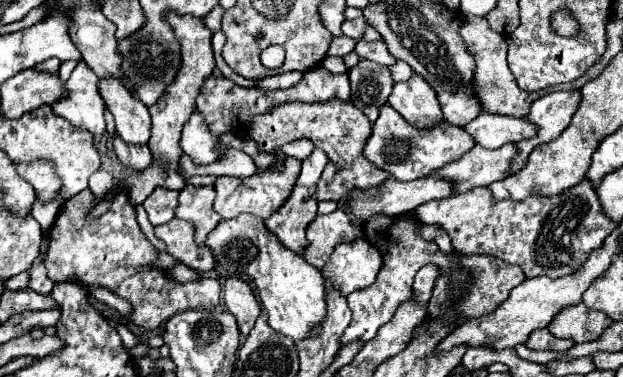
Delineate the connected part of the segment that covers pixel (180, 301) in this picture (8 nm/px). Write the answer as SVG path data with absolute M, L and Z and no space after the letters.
M84 189L80 195L68 199L64 203L64 207L60 207L60 215L56 217L52 229L50 229L50 241L48 241L48 249L46 249L46 257L44 257L44 265L48 269L48 277L54 283L60 281L74 281L80 283L84 287L88 285L100 285L110 289L112 293L116 293L118 297L126 299L134 311L132 311L132 323L152 331L158 329L162 323L166 323L172 315L180 313L180 311L188 311L188 309L214 309L220 303L220 283L212 277L202 277L200 281L194 283L178 283L172 277L166 275L166 271L160 269L152 269L150 263L156 259L156 249L150 245L150 241L146 239L146 235L140 231L140 225L136 221L136 209L134 205L128 201L128 197L124 193L116 193L110 199L110 207L104 215L96 217L96 219L88 219L88 215L92 213L94 205L98 203L98 199L92 195L90 189Z

